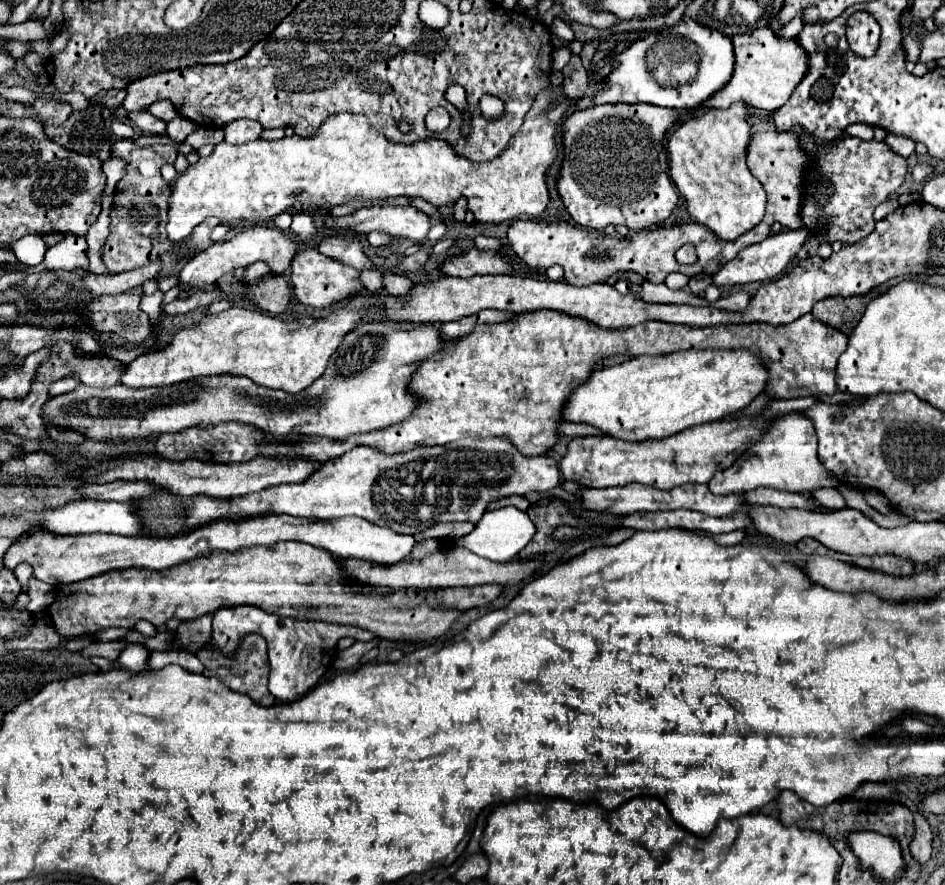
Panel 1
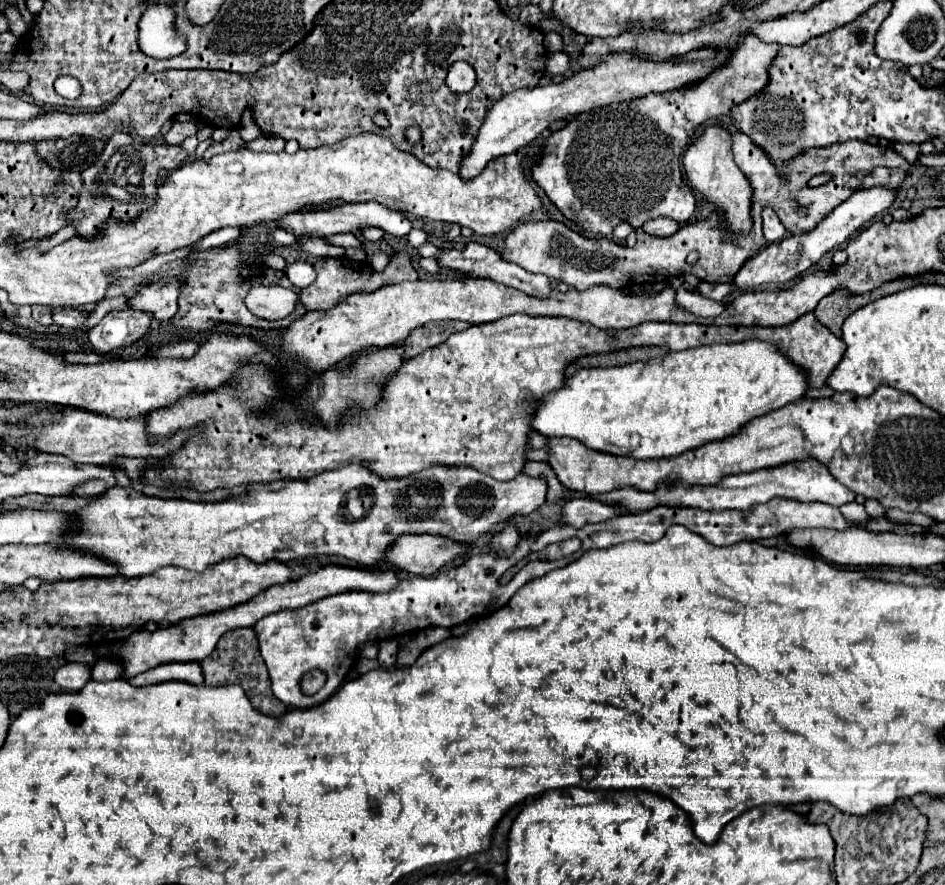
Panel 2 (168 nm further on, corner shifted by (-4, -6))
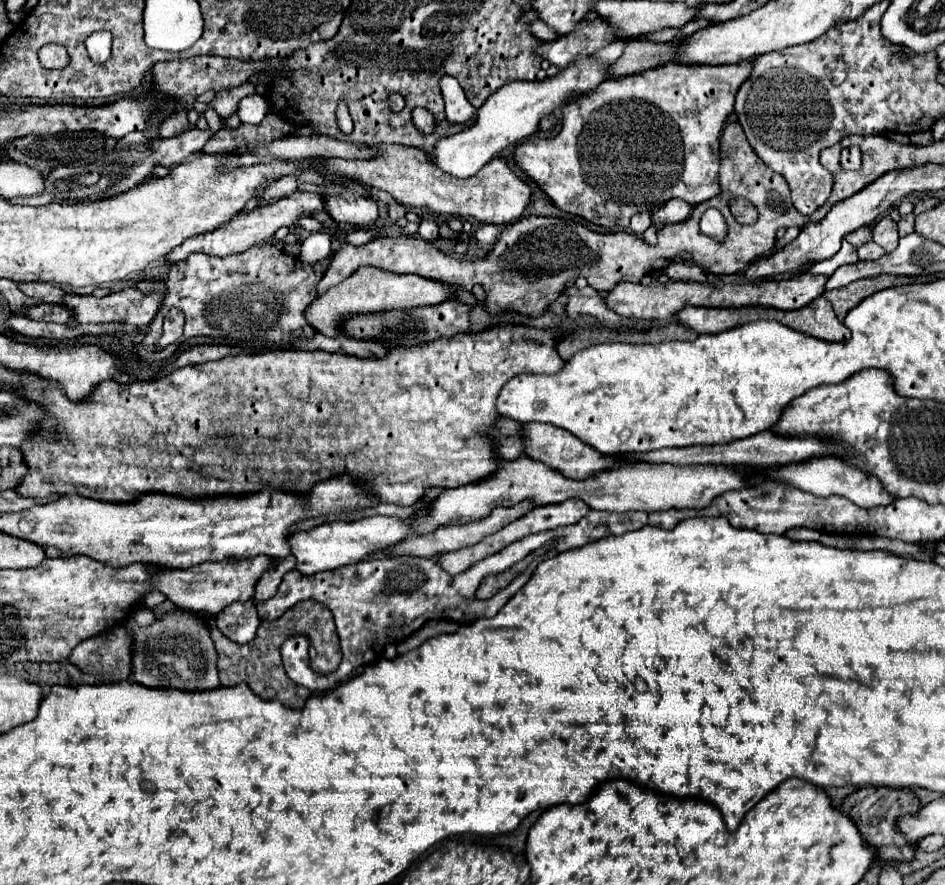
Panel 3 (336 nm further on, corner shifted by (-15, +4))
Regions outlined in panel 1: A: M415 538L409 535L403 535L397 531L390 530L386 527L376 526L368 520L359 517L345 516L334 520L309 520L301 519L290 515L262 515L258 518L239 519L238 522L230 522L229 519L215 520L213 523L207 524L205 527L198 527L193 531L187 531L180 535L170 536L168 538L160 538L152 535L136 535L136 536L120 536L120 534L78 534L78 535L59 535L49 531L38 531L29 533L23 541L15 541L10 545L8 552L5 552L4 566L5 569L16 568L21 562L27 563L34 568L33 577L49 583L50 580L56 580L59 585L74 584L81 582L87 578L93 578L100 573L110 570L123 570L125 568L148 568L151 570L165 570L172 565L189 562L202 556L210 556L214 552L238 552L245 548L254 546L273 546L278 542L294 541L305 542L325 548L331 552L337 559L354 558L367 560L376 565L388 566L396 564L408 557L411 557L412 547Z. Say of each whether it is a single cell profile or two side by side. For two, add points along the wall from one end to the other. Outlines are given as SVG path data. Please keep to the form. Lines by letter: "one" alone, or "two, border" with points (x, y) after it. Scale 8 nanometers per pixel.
A: one

